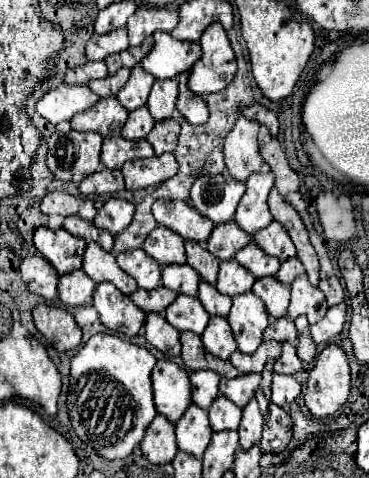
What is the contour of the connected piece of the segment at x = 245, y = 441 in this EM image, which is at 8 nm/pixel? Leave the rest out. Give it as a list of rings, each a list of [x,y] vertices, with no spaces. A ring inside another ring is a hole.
[[[253,397],[245,407],[243,407],[243,419],[239,425],[239,445],[243,451],[259,443],[261,439],[261,429],[263,429],[263,415],[257,407],[257,399]]]

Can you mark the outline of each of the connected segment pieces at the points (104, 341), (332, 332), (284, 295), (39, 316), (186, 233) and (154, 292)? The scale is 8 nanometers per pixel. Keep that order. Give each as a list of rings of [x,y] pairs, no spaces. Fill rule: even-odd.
[[[93,335],[71,359],[67,407],[79,439],[95,445],[105,459],[125,459],[141,443],[147,425],[157,415],[151,389],[155,355],[119,335]]]
[[[345,303],[333,305],[333,307],[329,307],[327,315],[319,323],[311,325],[311,335],[313,335],[317,345],[325,345],[327,341],[331,341],[333,337],[337,337],[343,331],[345,313],[347,313],[347,305]]]
[[[263,277],[255,281],[253,293],[265,301],[267,313],[273,321],[287,315],[289,285],[281,285],[281,281],[277,281],[275,277]]]
[[[39,303],[33,309],[33,319],[43,337],[57,351],[71,351],[81,343],[81,327],[75,323],[75,317],[51,303]]]
[[[157,199],[153,203],[153,217],[159,225],[173,229],[183,239],[193,239],[199,243],[205,243],[213,231],[213,221],[205,219],[205,215],[197,213],[185,201]]]
[[[163,285],[157,287],[157,289],[151,289],[151,291],[145,291],[145,289],[137,289],[135,293],[131,293],[131,301],[141,307],[145,313],[163,313],[175,299],[177,299],[179,293],[173,293],[171,289],[165,289]]]

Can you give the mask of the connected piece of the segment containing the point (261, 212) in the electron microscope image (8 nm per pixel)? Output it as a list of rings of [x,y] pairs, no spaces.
[[[253,173],[247,179],[247,191],[239,201],[235,221],[249,235],[257,233],[259,229],[267,227],[273,221],[273,215],[267,205],[267,195],[273,189],[273,185],[275,185],[273,173],[267,173],[267,175]]]

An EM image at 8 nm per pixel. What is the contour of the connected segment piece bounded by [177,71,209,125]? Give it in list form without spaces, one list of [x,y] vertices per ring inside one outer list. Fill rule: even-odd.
[[[189,71],[181,73],[177,77],[179,81],[179,97],[177,97],[177,109],[183,113],[183,117],[191,123],[191,125],[205,125],[207,123],[207,117],[209,117],[209,109],[207,109],[207,103],[201,95],[195,95],[189,85],[187,85],[187,79],[189,79]]]

